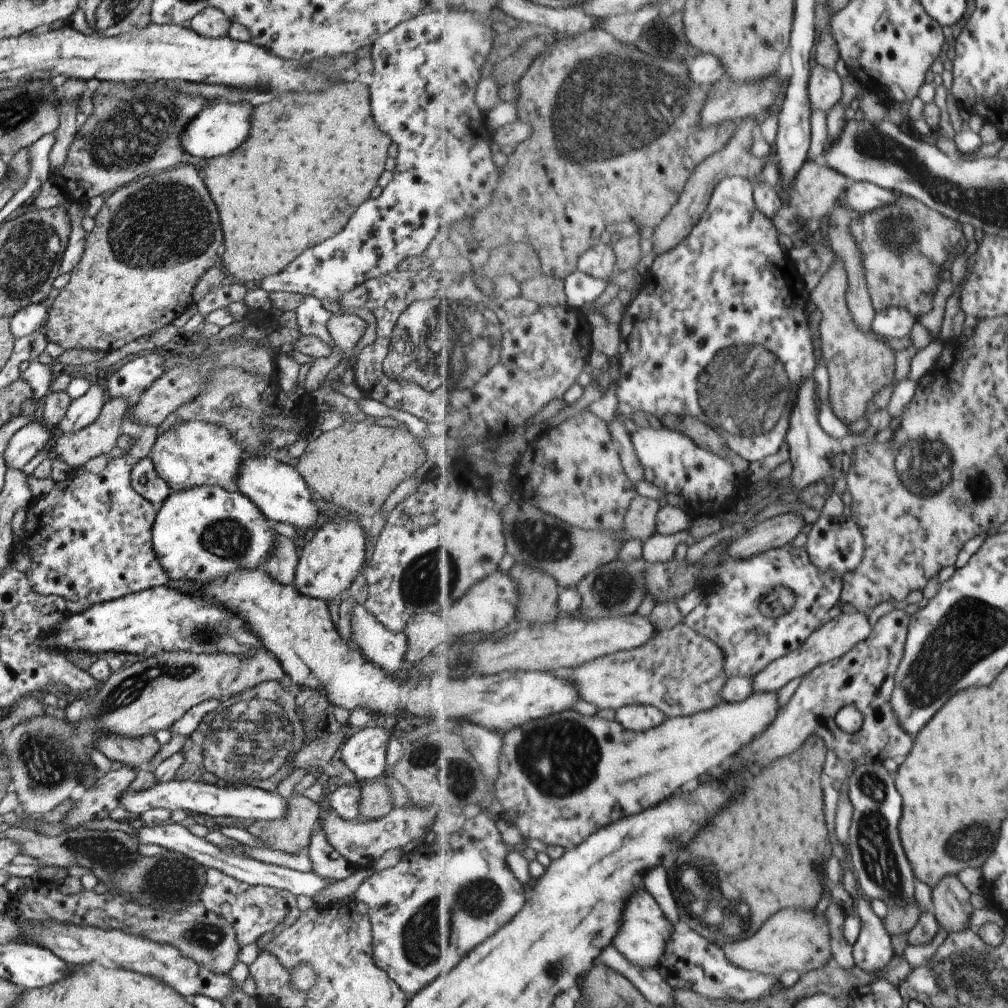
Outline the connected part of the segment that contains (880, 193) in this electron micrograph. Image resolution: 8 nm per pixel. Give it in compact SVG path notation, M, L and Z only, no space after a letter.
M855 181L840 200L844 207L868 214L898 200L899 193L873 182Z

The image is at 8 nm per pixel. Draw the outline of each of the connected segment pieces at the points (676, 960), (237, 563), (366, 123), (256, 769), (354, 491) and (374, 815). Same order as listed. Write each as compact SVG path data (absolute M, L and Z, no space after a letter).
M694 929L672 935L667 951L660 957L657 967L676 990L693 990L711 999L732 999L740 1002L761 999L769 993L772 994L780 984L780 975L758 974L734 964L720 944L713 943Z
M201 486L183 491L171 491L157 510L153 522L153 549L162 568L172 580L190 580L196 583L225 577L236 569L263 568L263 562L275 547L276 531L273 523L239 490L230 492L220 486Z
M355 80L353 82L338 82L318 92L286 91L277 94L271 102L254 107L252 120L250 120L250 134L248 134L246 142L240 148L236 148L236 152L212 158L204 168L204 184L206 184L212 200L216 202L216 206L220 210L220 222L222 222L222 230L224 230L224 256L221 256L221 267L224 272L230 272L236 280L244 283L262 280L264 277L282 272L292 260L300 256L301 252L316 246L323 240L332 238L346 226L356 209L369 198L370 192L376 188L378 178L386 166L388 148L392 144L388 133L380 130L380 127L375 123L370 103L369 87Z
M268 681L242 691L239 695L224 698L219 706L201 721L199 727L187 736L182 749L185 761L175 778L217 785L250 785L269 793L276 791L278 784L291 773L295 754L303 745L306 736L302 721L296 715L294 697L295 692L291 687L278 681Z
M348 422L310 439L296 468L314 494L348 514L370 516L379 512L394 489L425 463L426 450L406 426Z
M384 778L361 784L359 817L362 820L378 820L394 808L392 791Z

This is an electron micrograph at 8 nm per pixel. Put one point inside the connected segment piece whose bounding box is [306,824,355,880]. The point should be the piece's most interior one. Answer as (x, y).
(327, 862)

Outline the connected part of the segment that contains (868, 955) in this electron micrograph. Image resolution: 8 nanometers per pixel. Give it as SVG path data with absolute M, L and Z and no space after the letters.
M858 898L858 915L864 919L860 940L855 944L855 959L866 972L884 970L895 957L892 934L872 902Z

